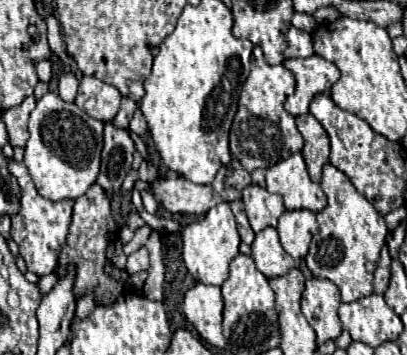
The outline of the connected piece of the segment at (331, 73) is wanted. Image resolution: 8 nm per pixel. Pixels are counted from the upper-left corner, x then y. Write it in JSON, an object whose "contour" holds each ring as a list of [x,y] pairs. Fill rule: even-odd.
{"contour":[[[310,55],[306,59],[286,59],[282,65],[290,69],[296,79],[296,91],[286,99],[284,105],[286,111],[294,117],[308,113],[312,97],[326,93],[340,77],[338,67],[320,55]]]}

